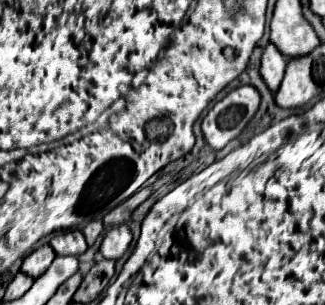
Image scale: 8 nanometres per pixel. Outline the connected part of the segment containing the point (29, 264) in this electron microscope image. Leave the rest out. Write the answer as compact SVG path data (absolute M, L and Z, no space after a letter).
M44 244L44 246L36 248L32 254L28 254L28 256L24 258L24 262L22 262L22 272L28 274L28 276L32 276L32 278L38 278L40 274L44 274L44 272L48 270L48 266L52 264L54 258L56 258L54 250L52 250L48 244Z

